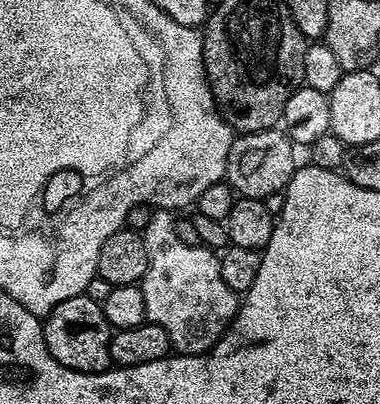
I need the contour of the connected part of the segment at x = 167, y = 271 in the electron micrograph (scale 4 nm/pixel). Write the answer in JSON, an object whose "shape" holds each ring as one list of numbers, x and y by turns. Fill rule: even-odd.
{"shape":[[152,209,149,224,141,233,147,257,145,276,141,283,147,321,165,328,165,336,169,336,172,351,181,354,206,354,226,334,241,305,240,295,235,294,229,284,225,284,225,280,221,280,219,254,210,246,190,246,185,244,185,240,177,240,175,218,170,209]]}

